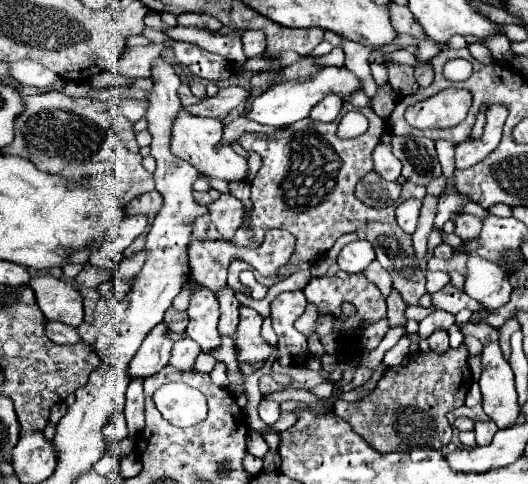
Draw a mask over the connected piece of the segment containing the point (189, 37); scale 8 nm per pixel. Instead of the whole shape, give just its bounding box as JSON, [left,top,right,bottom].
[162,26,247,69]

